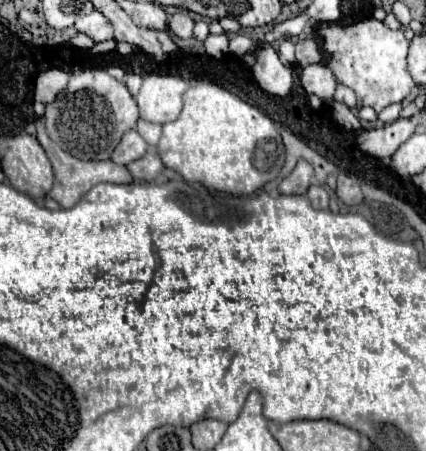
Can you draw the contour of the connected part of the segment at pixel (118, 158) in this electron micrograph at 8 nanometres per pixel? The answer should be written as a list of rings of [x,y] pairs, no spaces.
[[[128,131],[122,141],[118,143],[118,147],[114,149],[114,155],[112,155],[112,161],[118,163],[118,165],[128,165],[132,161],[138,161],[144,157],[148,145],[146,141],[136,133],[136,131]]]

